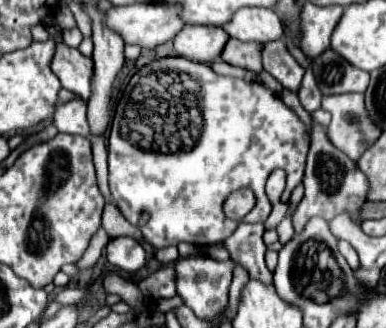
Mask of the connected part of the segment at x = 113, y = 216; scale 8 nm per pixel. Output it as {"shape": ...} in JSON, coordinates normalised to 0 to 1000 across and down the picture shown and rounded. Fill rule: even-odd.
{"shape":[[[275,619],[269,655],[264,655],[264,692],[269,692],[269,704],[280,710],[285,729],[295,729],[306,716],[342,716],[347,729],[373,735],[373,716],[363,704],[363,692],[332,680],[295,619]]]}

